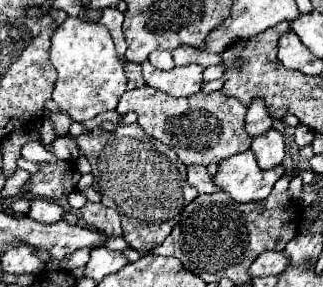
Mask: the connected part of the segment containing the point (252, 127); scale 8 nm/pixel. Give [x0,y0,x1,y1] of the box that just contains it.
[245,99,273,137]

